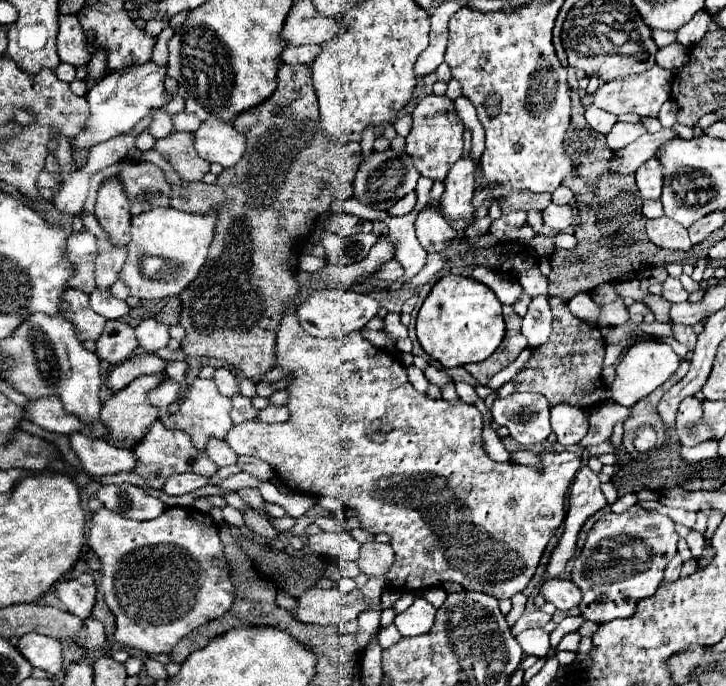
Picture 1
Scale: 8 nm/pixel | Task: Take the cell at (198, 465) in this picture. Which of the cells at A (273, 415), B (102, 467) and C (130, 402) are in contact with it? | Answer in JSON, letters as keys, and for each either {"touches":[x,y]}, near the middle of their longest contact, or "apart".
{"A":"apart","B":{"touches":[135,457]},"C":{"touches":[147,429]}}

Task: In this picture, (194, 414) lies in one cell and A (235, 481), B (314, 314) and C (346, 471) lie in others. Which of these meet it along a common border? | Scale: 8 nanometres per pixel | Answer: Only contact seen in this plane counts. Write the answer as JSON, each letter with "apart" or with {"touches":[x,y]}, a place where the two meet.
{"A":"apart","B":"apart","C":{"touches":[228,432]}}

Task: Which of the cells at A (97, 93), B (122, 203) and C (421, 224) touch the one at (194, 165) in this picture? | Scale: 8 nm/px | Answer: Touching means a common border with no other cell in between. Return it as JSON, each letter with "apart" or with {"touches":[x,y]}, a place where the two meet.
{"A":"apart","B":"apart","C":"apart"}

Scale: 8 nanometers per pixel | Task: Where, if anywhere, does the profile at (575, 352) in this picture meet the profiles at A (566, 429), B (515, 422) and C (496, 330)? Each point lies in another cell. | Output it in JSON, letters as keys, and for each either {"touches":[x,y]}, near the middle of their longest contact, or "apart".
{"A":{"touches":[571,406]},"B":{"touches":[528,392]},"C":"apart"}

